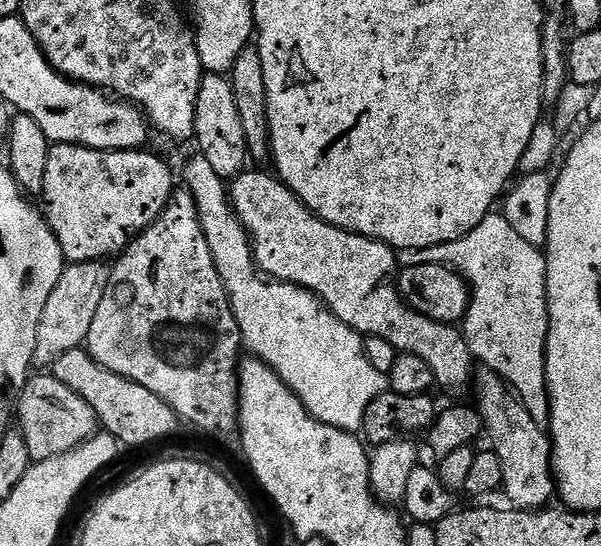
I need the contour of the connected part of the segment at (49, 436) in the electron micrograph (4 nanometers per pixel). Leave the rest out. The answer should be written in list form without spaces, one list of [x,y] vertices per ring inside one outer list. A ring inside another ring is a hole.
[[[35,372],[28,377],[17,399],[17,429],[25,436],[31,454],[48,454],[52,458],[90,440],[97,433],[97,423],[93,408],[73,388],[65,388],[50,372]]]

